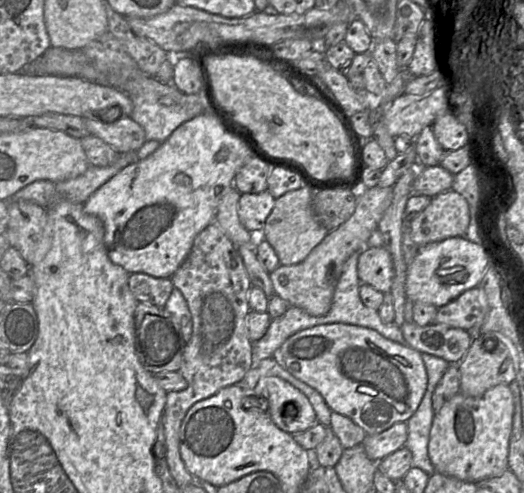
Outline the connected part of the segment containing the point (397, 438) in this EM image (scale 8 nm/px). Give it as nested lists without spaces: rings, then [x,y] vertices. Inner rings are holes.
[[[399,422],[379,434],[366,435],[361,444],[370,460],[380,462],[388,455],[404,447],[407,436],[407,424]]]

